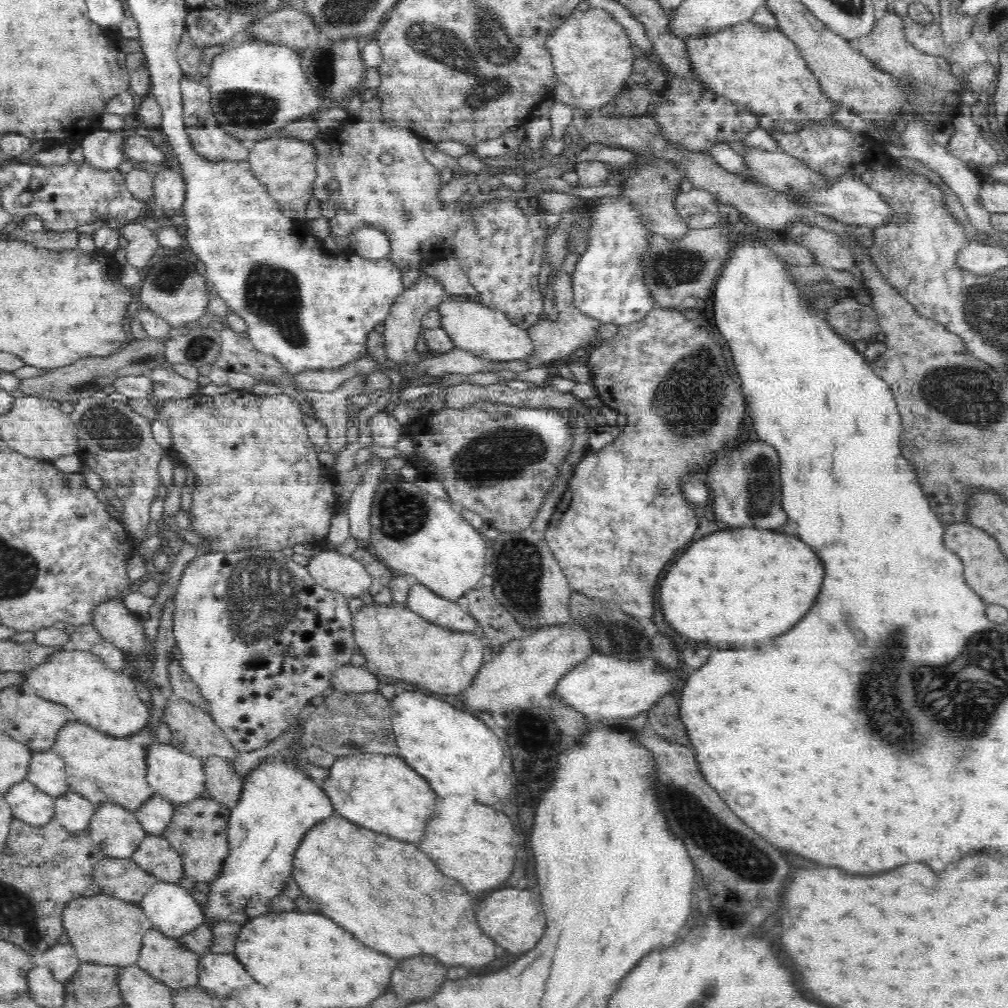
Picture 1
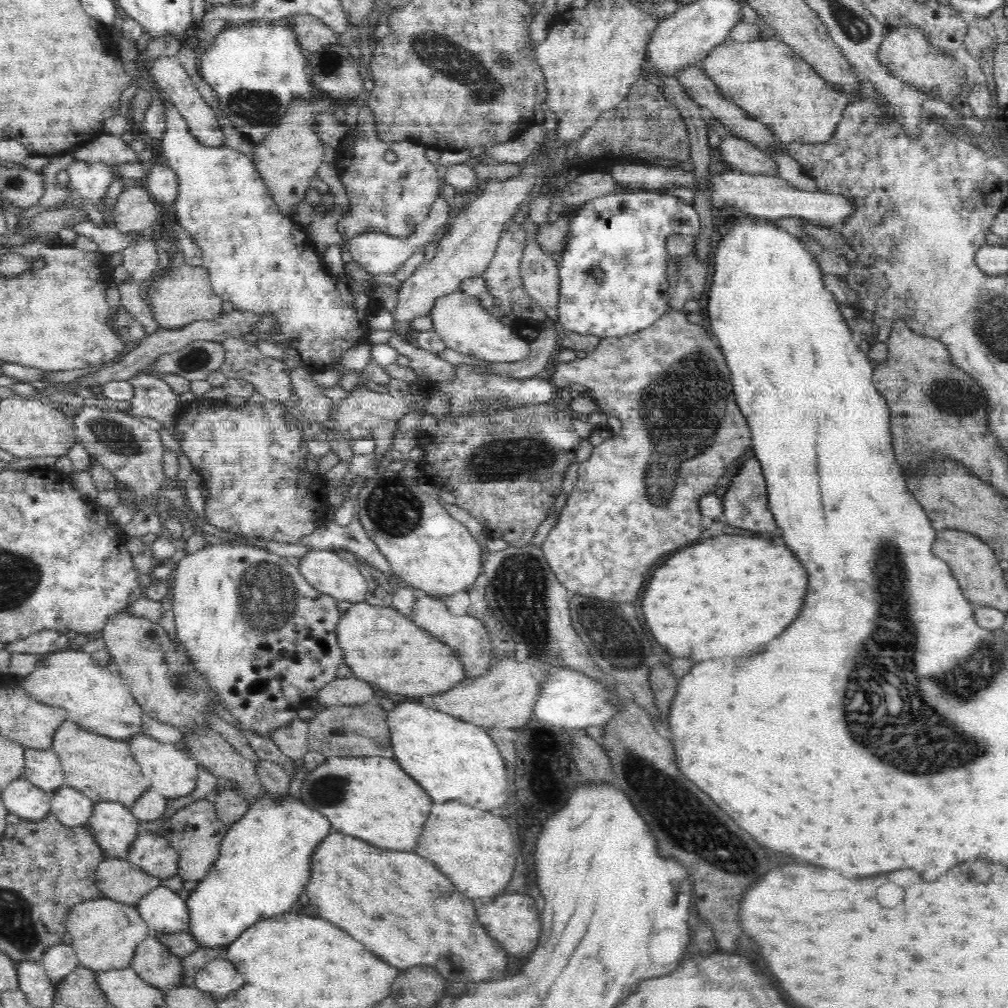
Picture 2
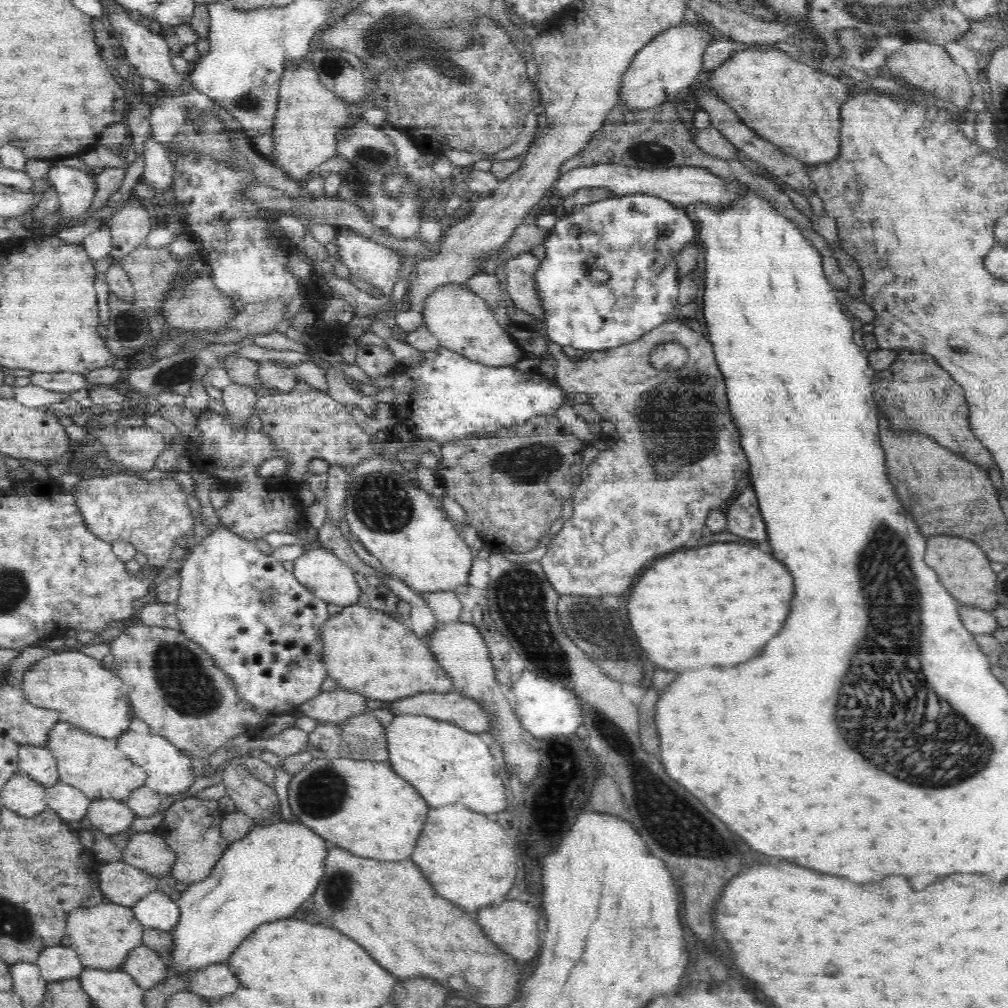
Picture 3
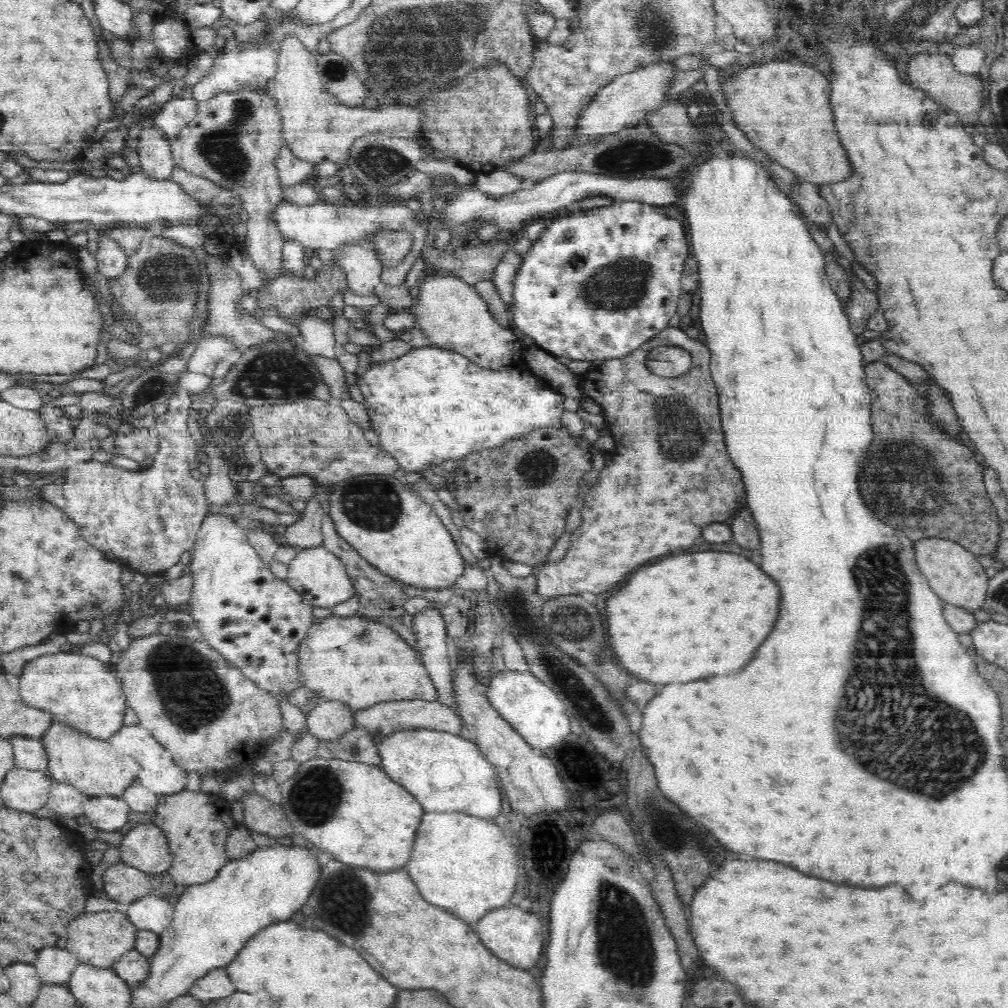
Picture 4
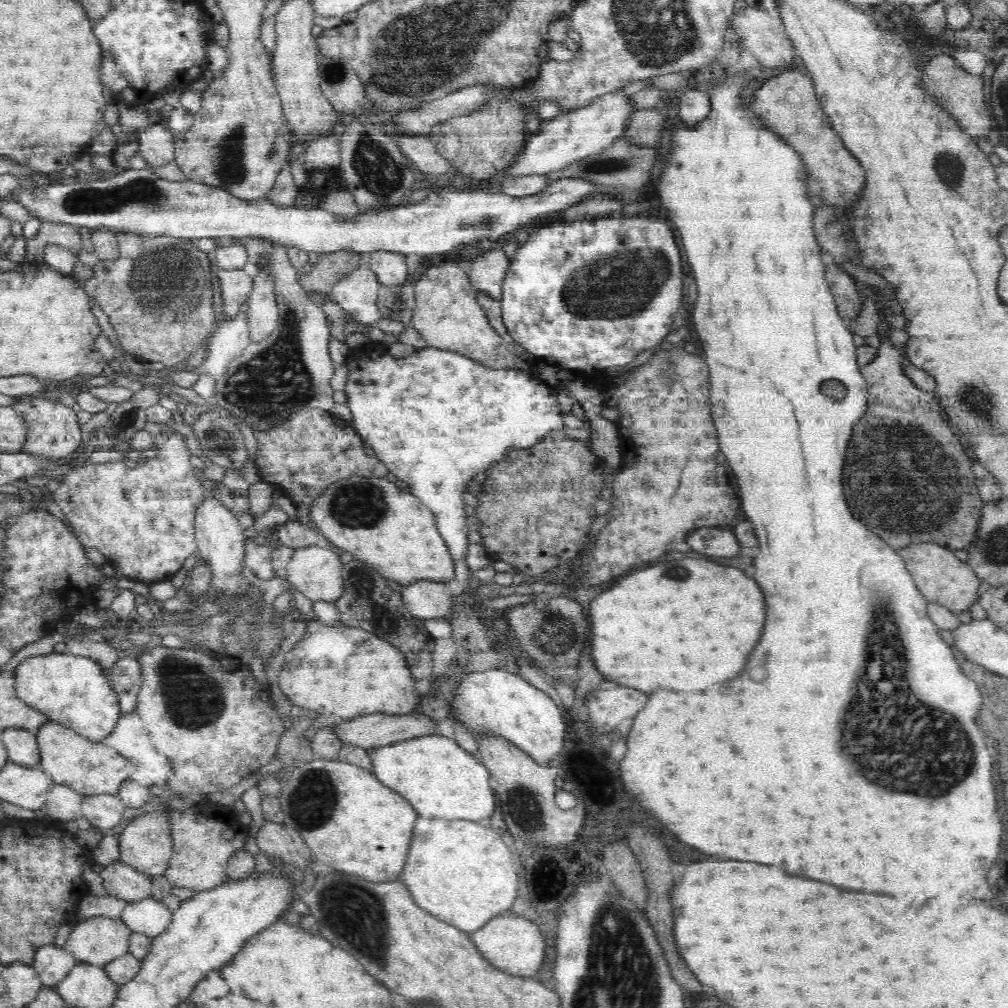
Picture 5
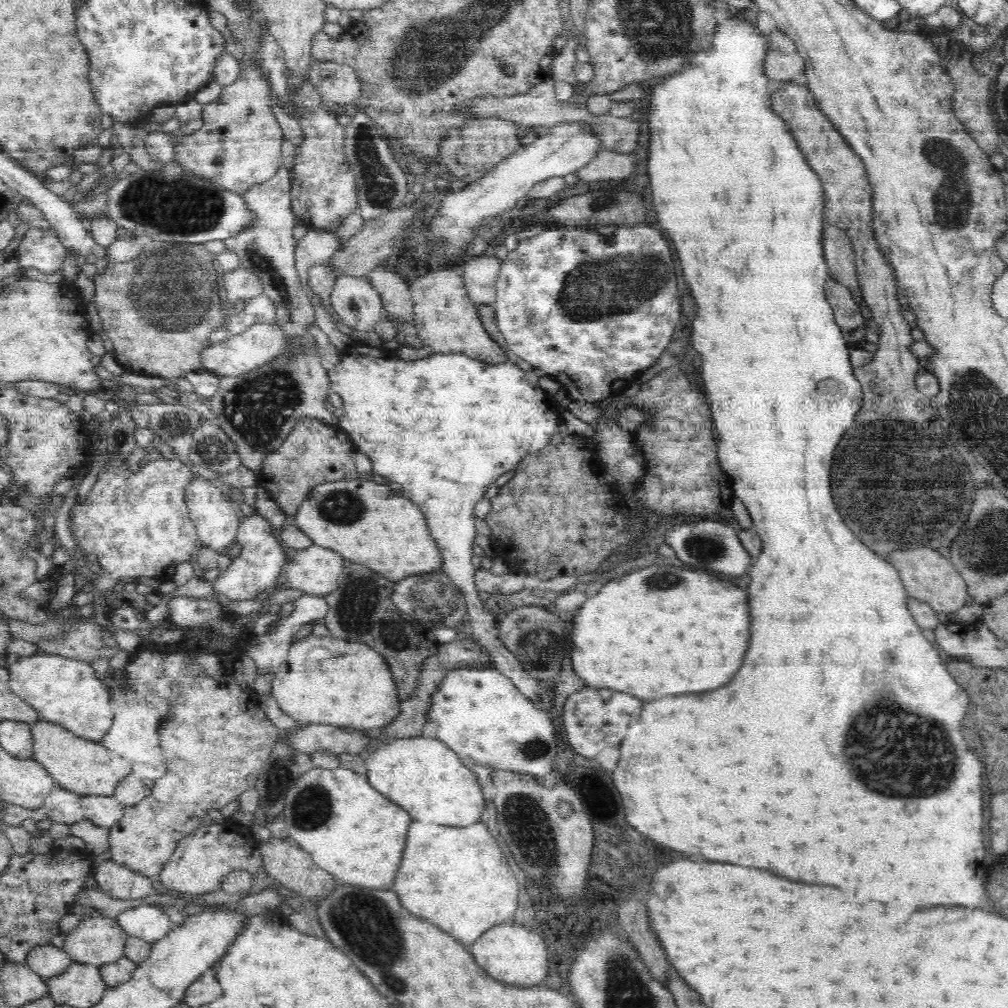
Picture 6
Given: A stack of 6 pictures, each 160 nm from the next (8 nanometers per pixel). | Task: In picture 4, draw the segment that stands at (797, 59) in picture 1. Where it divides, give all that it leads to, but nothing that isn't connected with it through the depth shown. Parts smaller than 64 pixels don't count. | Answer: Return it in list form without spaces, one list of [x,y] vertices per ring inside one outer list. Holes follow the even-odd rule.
[[[782,57],[767,64],[753,64],[730,75],[721,89],[736,127],[744,132],[754,147],[766,153],[772,161],[792,170],[798,179],[819,186],[842,182],[852,176],[850,160],[846,158],[846,152],[840,146],[833,112],[830,112],[830,85],[826,74],[803,66],[802,62]]]

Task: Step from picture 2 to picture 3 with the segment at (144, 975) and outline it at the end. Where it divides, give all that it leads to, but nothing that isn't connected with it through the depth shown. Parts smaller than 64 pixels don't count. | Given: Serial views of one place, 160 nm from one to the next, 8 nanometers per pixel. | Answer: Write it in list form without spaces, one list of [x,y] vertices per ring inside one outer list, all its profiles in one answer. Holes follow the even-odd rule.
[[[144,945],[132,949],[126,962],[120,968],[132,976],[132,979],[144,991],[169,976],[169,968],[163,961],[163,957]]]

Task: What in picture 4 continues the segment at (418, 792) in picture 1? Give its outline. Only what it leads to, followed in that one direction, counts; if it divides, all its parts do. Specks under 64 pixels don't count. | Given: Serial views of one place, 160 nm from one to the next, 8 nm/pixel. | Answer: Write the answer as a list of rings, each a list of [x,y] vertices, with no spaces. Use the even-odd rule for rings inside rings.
[[[317,757],[299,763],[296,774],[285,780],[280,790],[280,805],[295,832],[320,851],[332,855],[335,860],[369,868],[374,872],[394,871],[408,864],[424,810],[416,802],[416,797],[394,782],[380,766]]]

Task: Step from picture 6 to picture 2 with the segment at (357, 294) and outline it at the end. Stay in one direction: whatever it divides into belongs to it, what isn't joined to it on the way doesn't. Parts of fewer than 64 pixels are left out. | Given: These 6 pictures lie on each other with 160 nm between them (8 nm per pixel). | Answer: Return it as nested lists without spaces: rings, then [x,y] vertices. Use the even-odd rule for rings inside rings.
[[[439,197],[435,205],[426,220],[421,223],[417,223],[415,231],[406,238],[399,239],[383,232],[370,232],[366,231],[362,234],[357,234],[354,238],[351,238],[347,243],[348,252],[352,255],[354,262],[358,262],[362,268],[370,275],[394,275],[396,270],[412,258],[414,252],[421,250],[424,252],[426,246],[430,244],[434,234],[440,230],[440,227],[446,225],[448,222],[448,205],[443,197]]]

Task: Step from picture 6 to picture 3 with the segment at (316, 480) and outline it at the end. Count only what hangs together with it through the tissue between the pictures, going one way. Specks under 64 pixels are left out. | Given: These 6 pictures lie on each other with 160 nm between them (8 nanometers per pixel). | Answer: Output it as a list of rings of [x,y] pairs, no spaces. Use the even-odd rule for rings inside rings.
[[[298,382],[294,390],[286,394],[270,393],[258,396],[254,404],[258,418],[262,422],[262,431],[281,450],[281,457],[288,462],[287,472],[294,483],[302,483],[307,475],[310,460],[321,458],[330,466],[343,466],[343,468],[356,468],[362,460],[376,454],[376,446],[368,435],[354,420],[350,409],[346,405],[336,402],[327,392],[312,388],[305,382]]]

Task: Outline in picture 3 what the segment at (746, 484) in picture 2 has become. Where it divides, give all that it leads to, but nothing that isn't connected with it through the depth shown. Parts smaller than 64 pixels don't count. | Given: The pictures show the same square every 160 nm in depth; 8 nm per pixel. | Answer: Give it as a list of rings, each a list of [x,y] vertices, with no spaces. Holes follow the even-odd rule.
[[[748,486],[728,508],[727,531],[754,544],[767,540],[766,525],[760,512],[757,494]]]

